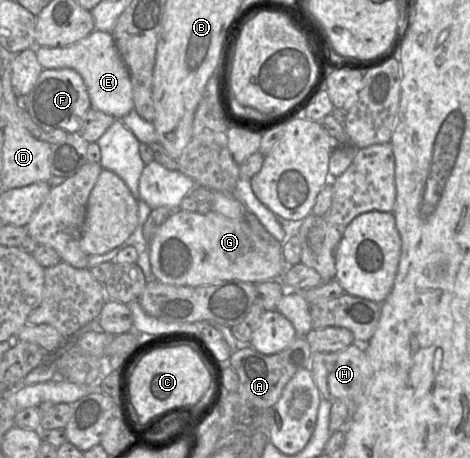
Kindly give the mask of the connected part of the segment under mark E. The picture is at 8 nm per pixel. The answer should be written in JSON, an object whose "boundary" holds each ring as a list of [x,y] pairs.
{"boundary":[[[94,30],[86,38],[65,47],[36,47],[36,55],[43,69],[70,68],[79,73],[87,87],[92,109],[116,119],[134,110],[130,75],[111,32]]]}

